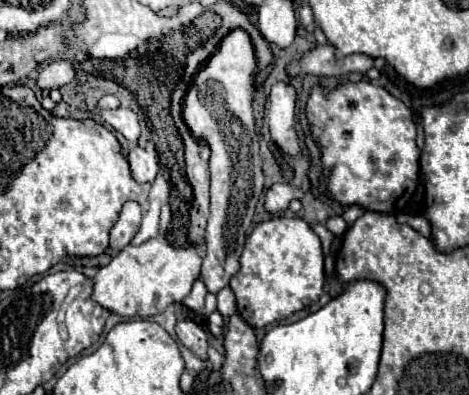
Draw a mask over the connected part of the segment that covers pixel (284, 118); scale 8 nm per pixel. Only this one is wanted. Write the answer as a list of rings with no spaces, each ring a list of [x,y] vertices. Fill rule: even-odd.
[[[275,83],[269,95],[267,123],[271,139],[291,157],[299,153],[299,139],[295,131],[295,87],[289,83]]]

